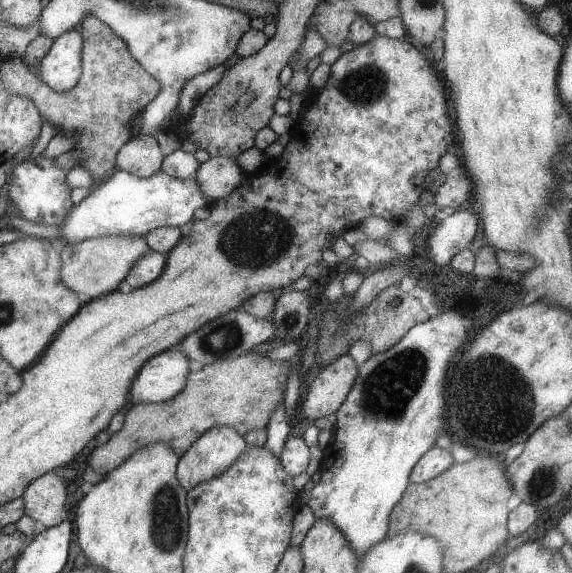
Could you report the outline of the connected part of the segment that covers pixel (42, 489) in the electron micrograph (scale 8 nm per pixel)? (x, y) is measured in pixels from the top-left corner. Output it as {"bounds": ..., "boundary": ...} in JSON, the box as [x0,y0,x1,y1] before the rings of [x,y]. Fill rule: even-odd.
{"bounds":[20,471,66,528],"boundary":[[[50,471],[48,475],[36,479],[36,483],[30,483],[20,498],[24,505],[24,515],[40,523],[43,528],[49,528],[66,519],[64,497],[64,481]]]}

